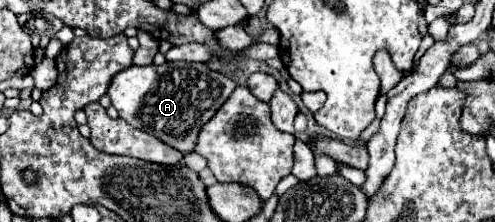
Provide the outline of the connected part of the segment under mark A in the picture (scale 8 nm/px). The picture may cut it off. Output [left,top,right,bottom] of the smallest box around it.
[108,61,236,153]

